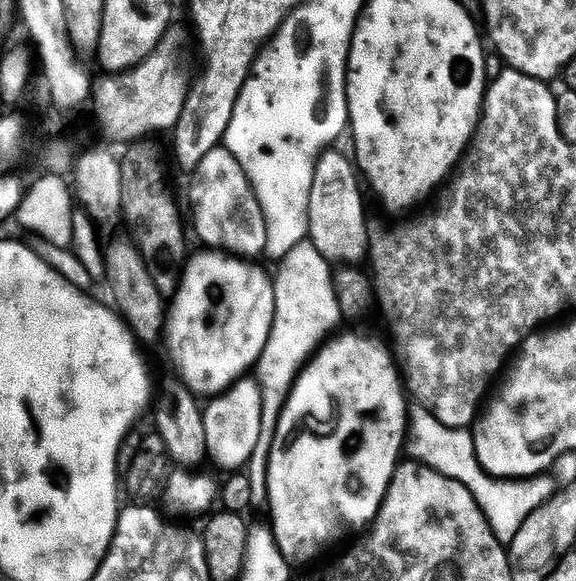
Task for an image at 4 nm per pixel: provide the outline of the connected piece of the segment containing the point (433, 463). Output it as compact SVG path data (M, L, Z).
M416 400L409 406L410 425L408 427L407 449L411 451L410 456L423 465L431 467L440 474L447 475L448 478L453 478L456 481L462 482L471 491L473 498L479 503L481 509L484 511L485 518L487 518L489 526L495 531L497 538L502 544L508 545L513 541L515 534L526 522L528 515L532 511L538 509L543 503L550 500L557 490L557 483L551 479L552 476L542 475L533 478L518 478L518 479L501 479L496 481L490 477L488 473L482 468L478 462L478 457L474 449L473 434L466 429L447 428L445 425L439 423L438 419L422 401Z

